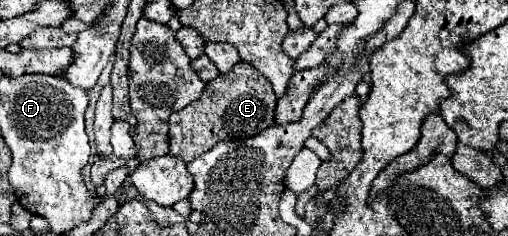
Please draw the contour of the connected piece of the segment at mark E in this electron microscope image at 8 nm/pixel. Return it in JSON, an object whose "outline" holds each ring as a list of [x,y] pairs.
{"outline":[[[236,63],[232,71],[212,79],[212,83],[206,85],[208,87],[202,91],[196,103],[172,113],[168,119],[170,155],[180,157],[184,163],[190,163],[196,159],[196,155],[206,153],[224,139],[238,139],[240,133],[242,137],[252,137],[274,123],[276,95],[270,81],[262,77],[252,65]]]}

